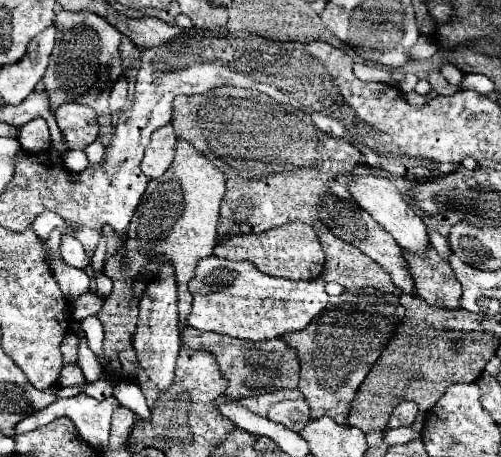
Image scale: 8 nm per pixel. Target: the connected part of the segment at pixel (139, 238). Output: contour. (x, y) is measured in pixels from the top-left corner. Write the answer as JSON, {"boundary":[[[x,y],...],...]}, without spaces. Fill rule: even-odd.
{"boundary":[[[185,139],[175,143],[175,159],[165,175],[151,179],[145,195],[131,219],[129,235],[121,251],[117,251],[105,265],[105,275],[113,281],[113,293],[103,299],[103,307],[97,319],[105,327],[103,351],[107,355],[107,367],[115,371],[115,381],[135,381],[137,383],[137,361],[131,345],[131,337],[137,321],[137,305],[157,273],[159,265],[169,259],[177,273],[179,289],[179,321],[183,327],[191,309],[191,293],[187,289],[189,279],[195,275],[197,261],[213,255],[217,243],[217,217],[219,203],[225,195],[223,173],[203,155],[193,149]],[[127,259],[127,263],[123,261]]]}

